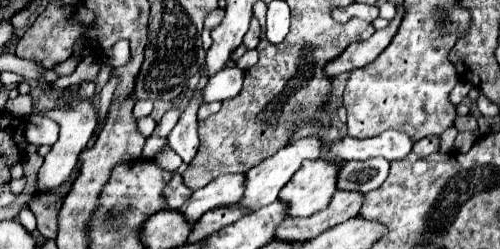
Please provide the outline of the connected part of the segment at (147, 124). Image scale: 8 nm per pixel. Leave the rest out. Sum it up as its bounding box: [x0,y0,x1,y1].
[136,116,156,138]

